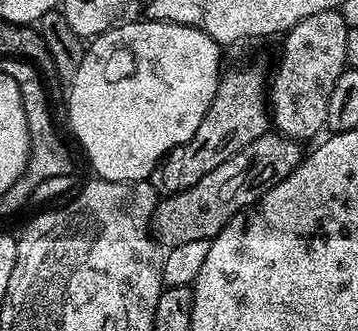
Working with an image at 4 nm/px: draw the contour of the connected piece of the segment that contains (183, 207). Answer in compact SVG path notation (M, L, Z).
M267 134L256 138L256 142L244 146L244 150L228 158L228 162L204 174L196 186L159 199L150 219L150 235L167 249L184 246L184 242L213 240L237 212L249 208L264 193L272 190L272 186L284 182L284 178L296 170L303 155L303 145L289 136Z

